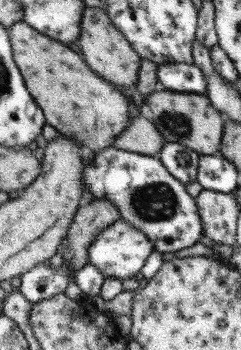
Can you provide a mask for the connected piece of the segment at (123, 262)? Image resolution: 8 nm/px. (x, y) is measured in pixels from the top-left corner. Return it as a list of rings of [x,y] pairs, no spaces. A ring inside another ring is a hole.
[[[119,218],[115,221],[99,232],[95,241],[89,245],[87,254],[88,263],[102,272],[105,277],[115,277],[121,280],[131,278],[136,272],[139,272],[145,258],[153,252],[153,244],[143,232],[133,228],[123,219]]]

